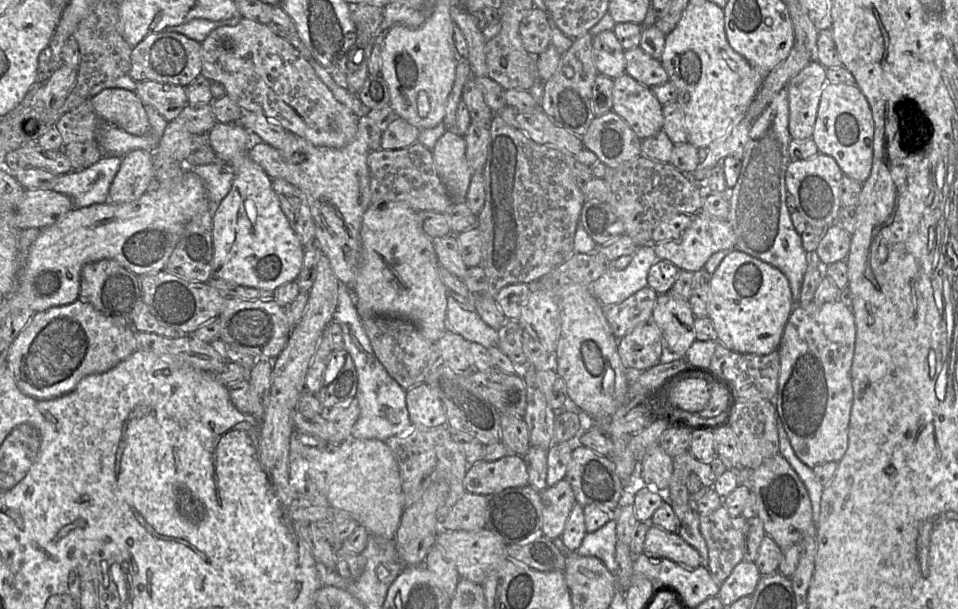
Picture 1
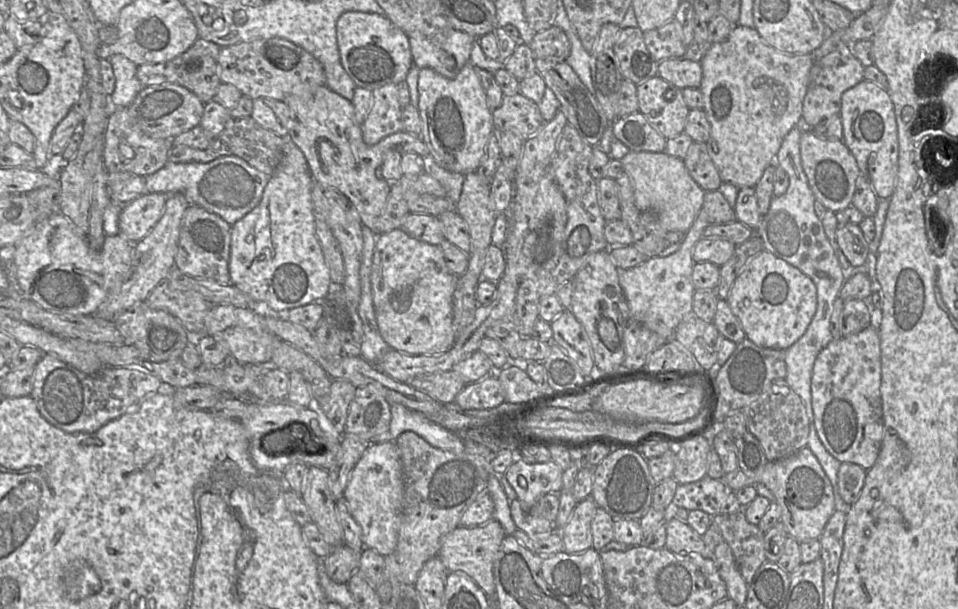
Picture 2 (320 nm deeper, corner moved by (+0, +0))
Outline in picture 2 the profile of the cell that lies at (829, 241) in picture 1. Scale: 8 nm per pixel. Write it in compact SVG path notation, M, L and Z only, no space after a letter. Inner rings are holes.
M847 223L839 225L836 230L836 240L852 266L861 267L867 263L870 245L859 224Z

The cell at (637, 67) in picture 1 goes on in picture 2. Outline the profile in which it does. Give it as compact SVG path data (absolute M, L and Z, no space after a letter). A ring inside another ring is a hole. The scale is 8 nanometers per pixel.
M687 58L665 59L658 64L658 76L681 89L699 88L702 74L700 62Z

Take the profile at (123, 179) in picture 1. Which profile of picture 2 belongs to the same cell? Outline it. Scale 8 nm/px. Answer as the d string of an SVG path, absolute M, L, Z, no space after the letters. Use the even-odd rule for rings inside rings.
M147 192L123 205L119 214L120 234L132 243L144 238L161 219L167 195Z

